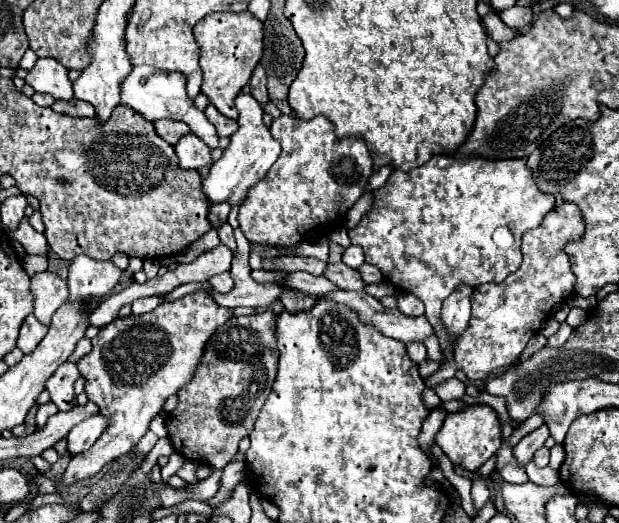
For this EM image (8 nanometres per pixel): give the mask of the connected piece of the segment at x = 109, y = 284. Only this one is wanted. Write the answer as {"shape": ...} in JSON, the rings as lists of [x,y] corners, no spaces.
{"shape":[[[78,256],[68,270],[68,302],[94,304],[104,300],[120,280],[122,270],[112,262],[92,260],[88,256]]]}

